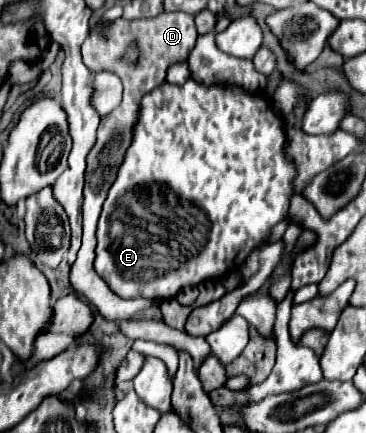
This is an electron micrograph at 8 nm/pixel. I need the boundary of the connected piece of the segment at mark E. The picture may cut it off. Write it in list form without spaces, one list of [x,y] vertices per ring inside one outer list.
[[[189,77],[185,85],[173,85],[173,83],[165,81],[163,85],[153,89],[151,93],[147,93],[139,105],[139,119],[135,123],[131,147],[127,149],[127,157],[123,159],[123,163],[117,171],[115,183],[111,185],[105,205],[103,205],[103,213],[101,213],[99,227],[97,227],[95,271],[123,299],[135,299],[135,297],[171,299],[183,287],[197,287],[199,283],[203,283],[207,279],[219,279],[227,271],[239,269],[239,265],[249,257],[249,253],[255,247],[269,243],[273,227],[289,215],[291,197],[295,193],[293,179],[297,173],[297,165],[287,157],[285,143],[287,143],[287,135],[285,135],[283,119],[275,113],[273,103],[263,93],[247,91],[233,83],[205,85],[205,83],[195,81],[193,77]]]

